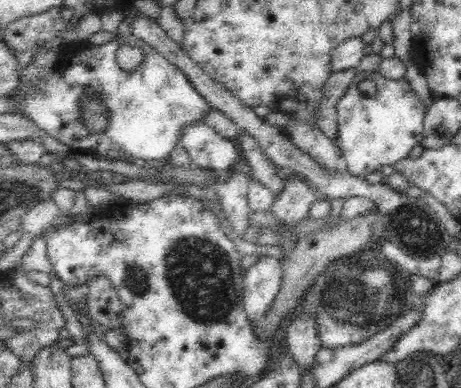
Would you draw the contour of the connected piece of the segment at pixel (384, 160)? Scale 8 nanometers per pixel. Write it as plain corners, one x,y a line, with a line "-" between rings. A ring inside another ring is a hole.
379,71
356,73
352,84
349,84
347,91
336,104
336,138
332,140
340,158
346,163
346,171
352,176
365,176
369,172
378,171
381,166
390,166
406,158
422,138
422,128
424,128
422,124
426,110
424,101
416,95
416,91
410,87
406,78
388,80
-
368,79
374,80
377,86
376,94
370,98
358,90
358,83

